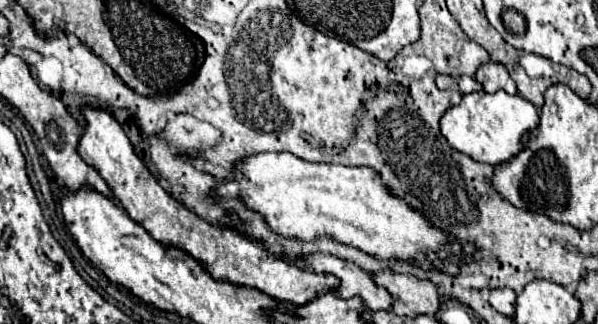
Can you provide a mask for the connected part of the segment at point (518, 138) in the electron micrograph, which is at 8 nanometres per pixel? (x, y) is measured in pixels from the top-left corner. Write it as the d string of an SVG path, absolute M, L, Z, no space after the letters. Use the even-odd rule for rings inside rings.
M472 92L462 96L462 102L450 108L442 120L440 130L450 146L462 154L468 154L476 162L504 164L512 160L520 150L524 150L524 134L536 134L538 130L538 110L522 96L510 96L506 92Z

